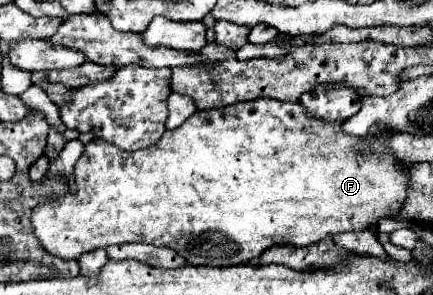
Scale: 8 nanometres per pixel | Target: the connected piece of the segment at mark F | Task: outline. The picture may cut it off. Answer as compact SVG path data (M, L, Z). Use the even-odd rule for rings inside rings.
M255 99L255 101L245 101L245 103L235 103L229 107L219 107L213 111L197 111L191 115L177 131L165 131L161 139L139 151L121 151L119 147L105 143L103 139L93 139L85 145L85 151L74 166L73 178L77 186L77 191L67 191L63 197L53 197L51 201L41 199L41 203L35 207L31 215L33 223L33 233L37 235L41 247L45 251L61 257L61 259L79 259L83 253L89 253L99 247L109 247L115 243L153 243L159 247L171 247L175 249L181 257L185 257L191 265L209 265L209 267L229 267L229 265L241 265L251 259L257 259L261 251L275 243L291 243L297 247L305 247L311 243L317 243L325 239L327 235L337 235L343 231L361 231L369 229L377 219L393 215L401 203L407 197L407 177L405 177L405 167L397 163L391 155L361 155L357 151L357 145L361 141L371 141L379 135L387 135L387 131L381 131L381 127L371 129L373 135L367 139L357 139L351 135L345 135L341 131L341 123L323 123L319 119L309 119L305 115L305 109L301 103L287 103L287 101L277 101L277 99Z

